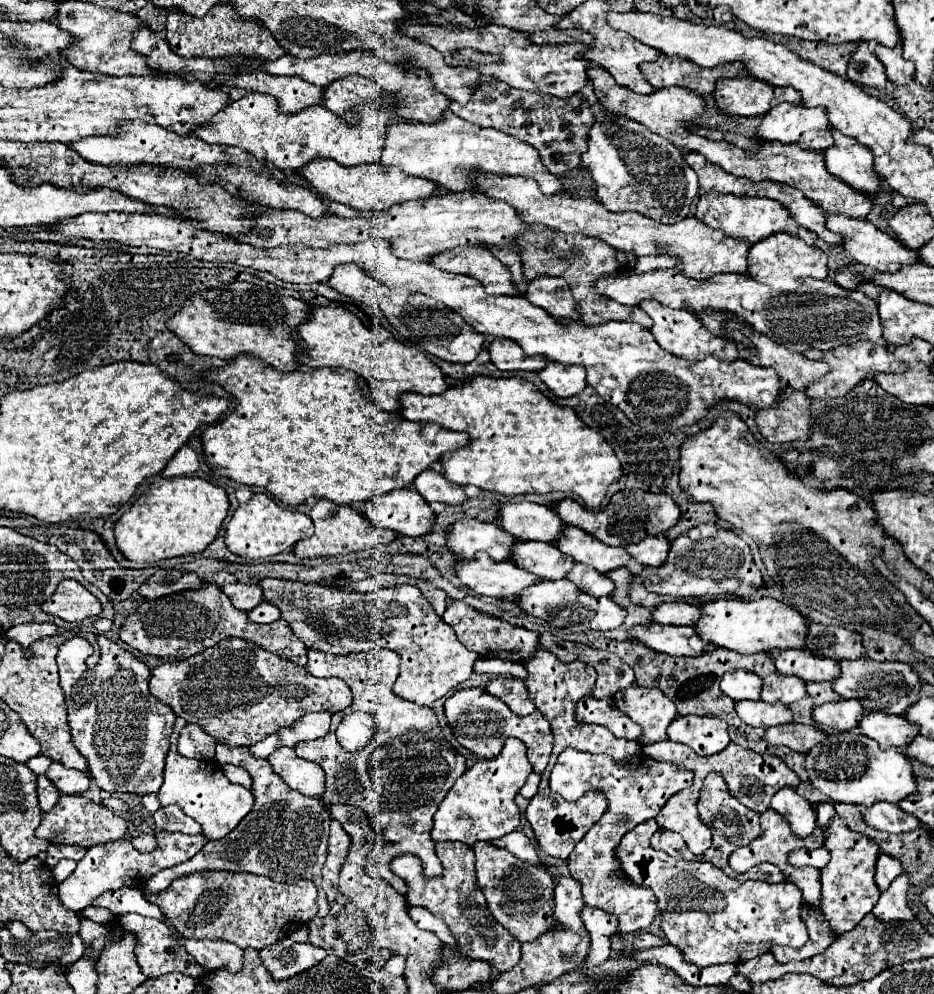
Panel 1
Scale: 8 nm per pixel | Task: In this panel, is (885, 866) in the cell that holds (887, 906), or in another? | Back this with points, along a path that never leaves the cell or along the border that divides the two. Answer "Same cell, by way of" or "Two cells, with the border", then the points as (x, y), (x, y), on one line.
Two cells, with the border (881, 892), (886, 891), (892, 884), (892, 881), (903, 874)

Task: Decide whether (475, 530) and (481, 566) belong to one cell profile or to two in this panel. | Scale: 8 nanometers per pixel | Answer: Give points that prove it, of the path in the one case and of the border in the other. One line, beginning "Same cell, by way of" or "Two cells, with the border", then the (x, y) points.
Two cells, with the border (458, 557), (467, 560), (473, 560), (473, 558), (477, 556), (479, 552), (484, 552), (487, 553), (487, 556), (490, 556), (494, 561), (510, 560)

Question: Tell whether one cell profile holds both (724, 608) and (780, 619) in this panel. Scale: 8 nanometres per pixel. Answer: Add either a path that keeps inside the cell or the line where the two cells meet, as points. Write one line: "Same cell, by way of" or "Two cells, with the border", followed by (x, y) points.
Same cell, by way of (722, 621), (774, 628)

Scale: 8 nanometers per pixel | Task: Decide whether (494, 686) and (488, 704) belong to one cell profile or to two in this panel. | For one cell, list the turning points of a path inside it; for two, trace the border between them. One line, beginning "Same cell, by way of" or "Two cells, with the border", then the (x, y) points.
Two cells, with the border (485, 689), (494, 697), (500, 699), (500, 701), (503, 701), (516, 715), (526, 716), (533, 713), (536, 709)

